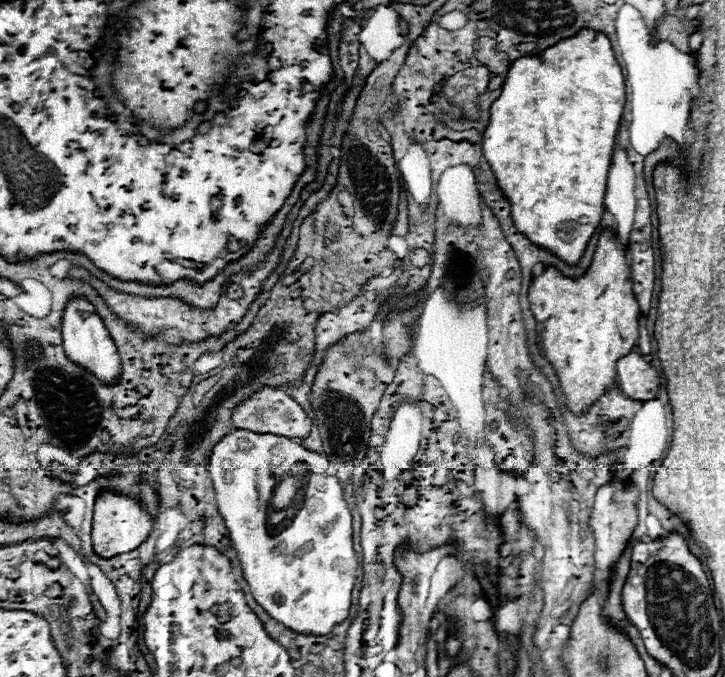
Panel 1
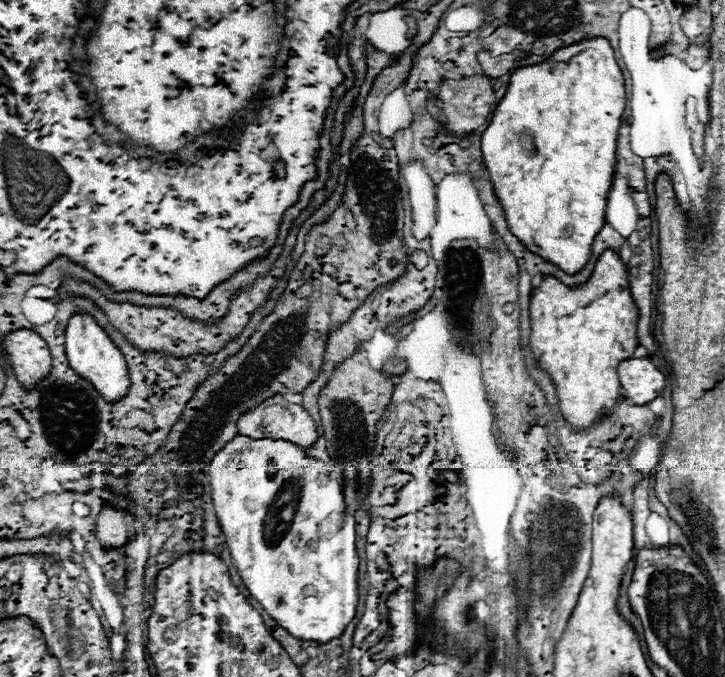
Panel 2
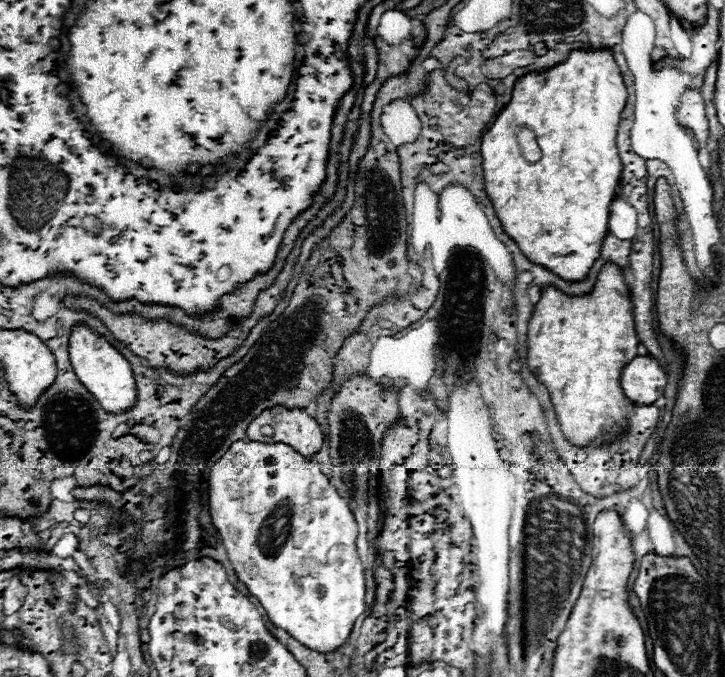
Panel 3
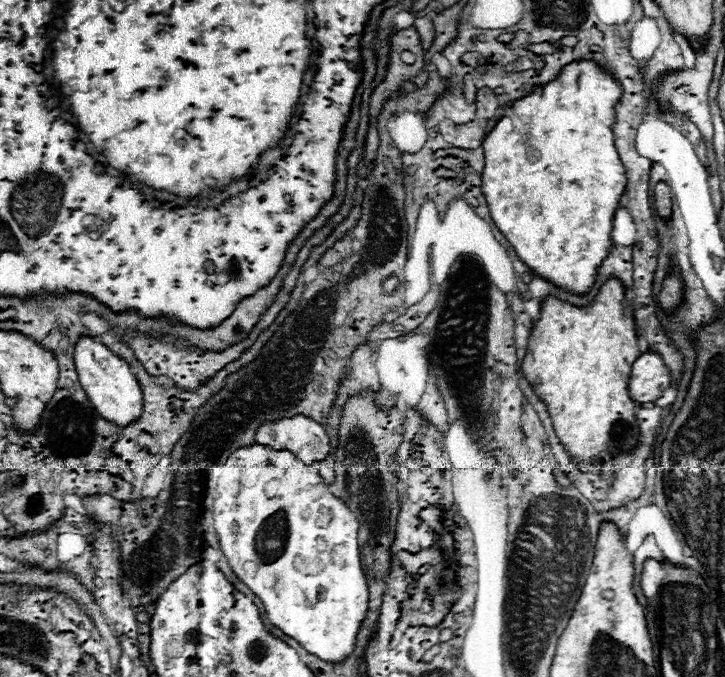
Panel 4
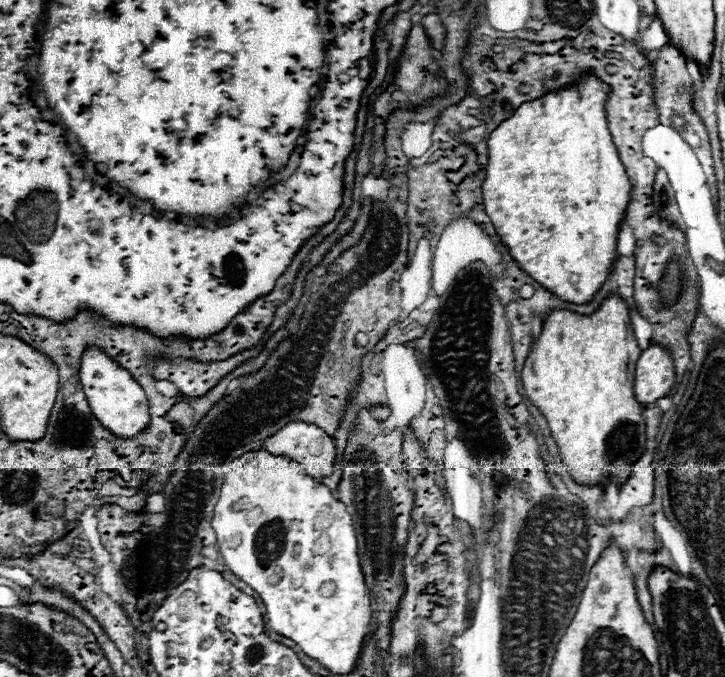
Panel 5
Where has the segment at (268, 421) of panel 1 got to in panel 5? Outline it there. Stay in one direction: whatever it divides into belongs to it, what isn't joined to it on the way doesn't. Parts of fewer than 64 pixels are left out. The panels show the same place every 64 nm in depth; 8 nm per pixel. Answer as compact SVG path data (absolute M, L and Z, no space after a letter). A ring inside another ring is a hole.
M302 420L288 422L274 436L264 440L264 448L276 456L290 456L314 478L324 478L334 470L334 442L316 424L306 424Z

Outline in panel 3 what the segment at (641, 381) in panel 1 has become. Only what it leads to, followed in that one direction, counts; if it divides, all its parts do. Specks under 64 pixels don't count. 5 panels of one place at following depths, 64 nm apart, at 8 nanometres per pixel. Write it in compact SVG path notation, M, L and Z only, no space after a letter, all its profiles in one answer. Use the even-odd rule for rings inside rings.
M636 356L624 366L620 384L634 404L652 404L664 394L666 372L650 356Z

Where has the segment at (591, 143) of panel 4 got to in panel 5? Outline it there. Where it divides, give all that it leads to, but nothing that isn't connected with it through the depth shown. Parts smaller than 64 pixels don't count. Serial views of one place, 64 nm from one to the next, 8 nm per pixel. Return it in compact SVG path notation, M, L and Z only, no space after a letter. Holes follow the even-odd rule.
M582 74L574 84L568 84L564 88L556 90L556 92L546 92L544 96L540 96L532 102L520 104L518 110L514 112L514 116L500 122L500 126L488 138L488 166L486 166L486 176L484 176L484 182L482 182L486 214L490 216L498 236L508 246L510 256L520 264L520 268L524 272L528 272L534 280L538 280L546 290L550 290L556 296L560 296L562 300L568 300L568 302L574 302L574 304L590 302L592 296L600 290L600 284L606 280L608 270L610 270L610 266L616 258L616 234L618 234L620 220L624 218L626 204L630 200L630 190L632 190L628 174L626 174L626 170L620 162L618 150L612 142L612 134L608 130L606 100L608 100L610 92L612 92L612 88L608 84L604 84L600 78L596 78L594 74Z

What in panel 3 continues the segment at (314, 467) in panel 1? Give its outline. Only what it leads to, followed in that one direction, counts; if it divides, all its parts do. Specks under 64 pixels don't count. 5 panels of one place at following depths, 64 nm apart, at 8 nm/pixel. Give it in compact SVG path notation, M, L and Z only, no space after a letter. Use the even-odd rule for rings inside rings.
M236 440L228 448L228 452L220 460L216 460L212 464L208 482L210 482L210 512L212 512L212 520L214 520L214 526L218 528L218 532L224 538L224 546L226 546L228 558L232 562L232 568L234 568L236 576L240 578L240 582L246 584L246 588L250 590L250 594L258 598L258 602L266 610L268 618L274 624L278 624L278 628L282 628L290 636L294 636L306 648L314 648L318 652L332 652L340 644L344 644L348 640L348 636L350 636L352 624L366 610L366 602L364 602L364 594L366 594L364 568L362 568L362 560L358 556L358 548L356 548L358 524L356 524L356 520L354 520L354 516L352 516L352 512L348 508L348 502L336 492L336 488L322 474L322 470L318 466L314 466L312 462L308 462L306 458L302 458L288 444L282 444L282 442L278 442L278 444L266 444L266 442L254 442L254 440Z

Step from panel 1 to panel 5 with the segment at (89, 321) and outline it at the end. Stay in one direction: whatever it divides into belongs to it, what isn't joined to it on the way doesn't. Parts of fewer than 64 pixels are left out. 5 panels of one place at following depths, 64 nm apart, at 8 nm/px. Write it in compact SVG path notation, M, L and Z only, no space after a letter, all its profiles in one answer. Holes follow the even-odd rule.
M90 346L82 352L80 384L90 402L94 416L110 432L114 432L118 436L134 436L142 428L146 428L150 416L148 416L148 398L146 398L142 386L132 378L132 374L128 370L124 370L120 364L116 364L100 348Z

